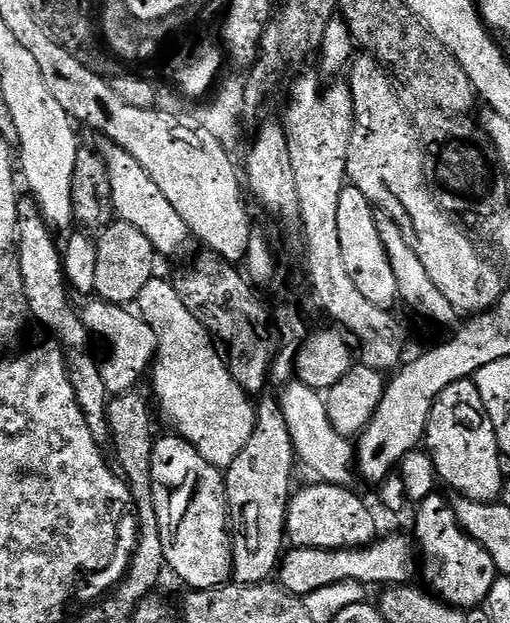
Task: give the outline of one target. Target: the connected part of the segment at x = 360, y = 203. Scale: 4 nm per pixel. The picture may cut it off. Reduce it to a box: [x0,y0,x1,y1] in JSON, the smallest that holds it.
[337,185,400,311]

